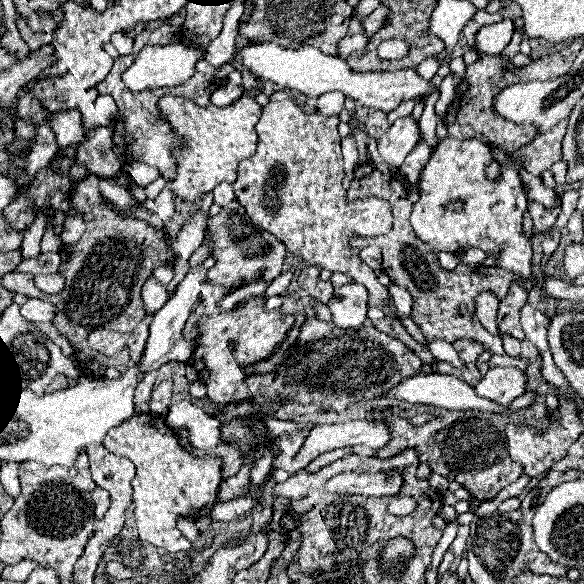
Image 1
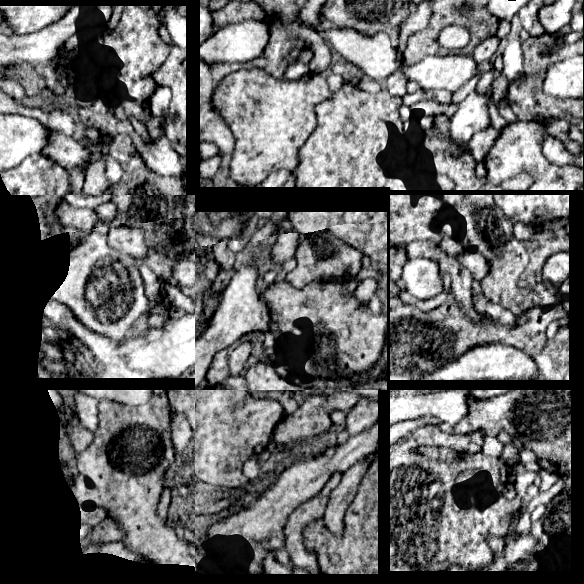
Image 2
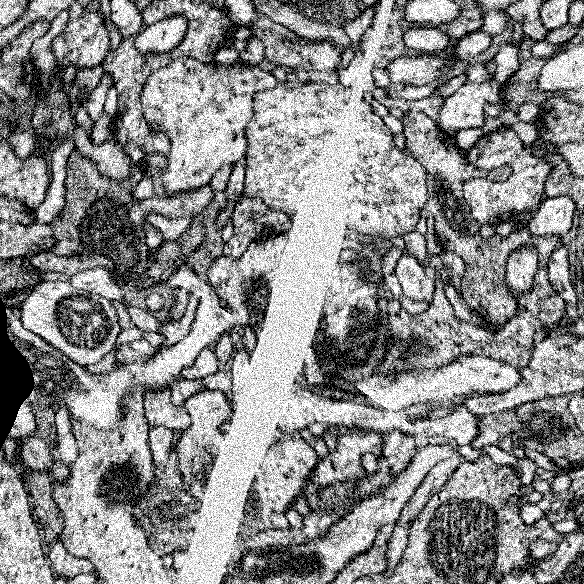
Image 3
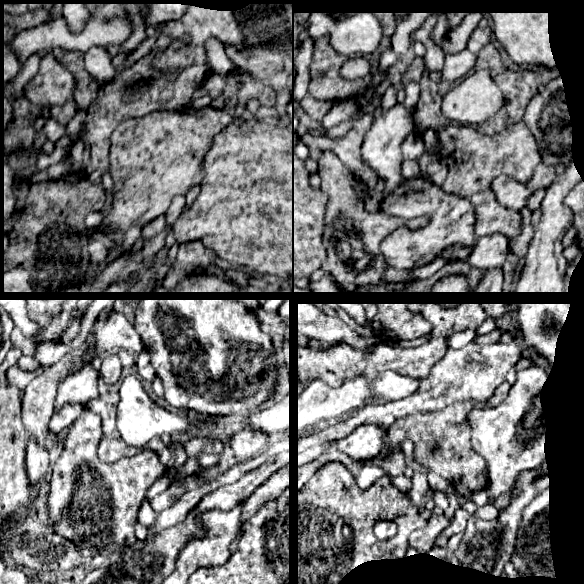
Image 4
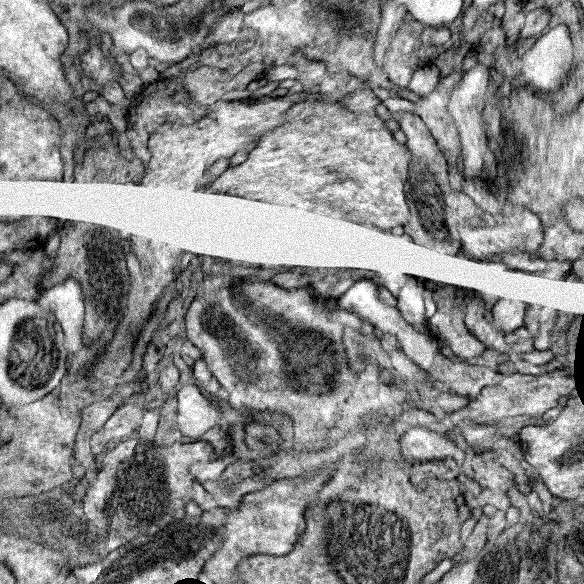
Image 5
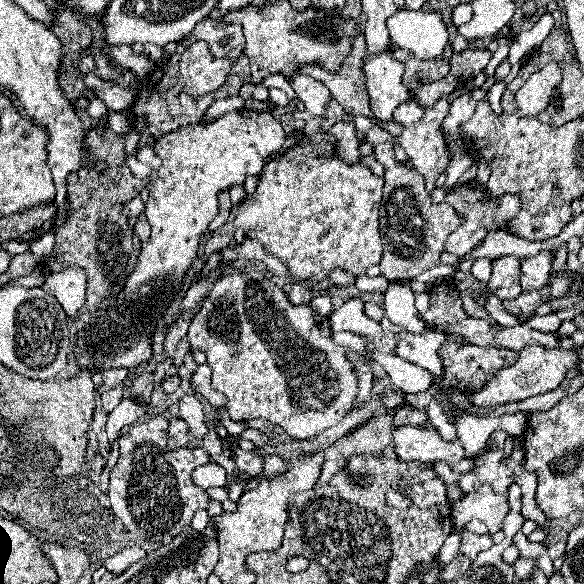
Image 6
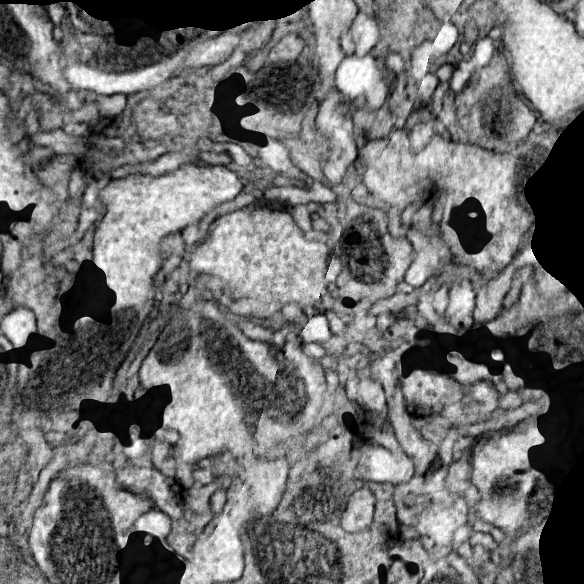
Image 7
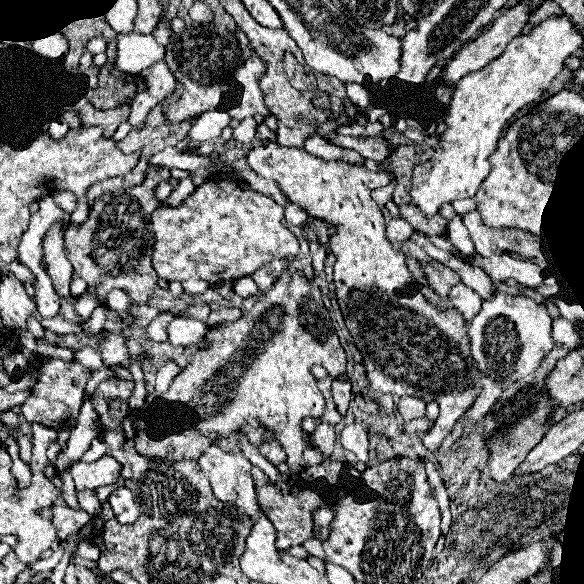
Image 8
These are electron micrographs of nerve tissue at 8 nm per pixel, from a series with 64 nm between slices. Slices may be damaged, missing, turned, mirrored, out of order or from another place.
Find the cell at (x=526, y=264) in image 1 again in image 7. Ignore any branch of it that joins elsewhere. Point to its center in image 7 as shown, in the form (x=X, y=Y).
(x=428, y=258)

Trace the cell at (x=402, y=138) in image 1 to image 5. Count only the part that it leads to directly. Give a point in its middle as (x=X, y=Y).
(x=466, y=107)

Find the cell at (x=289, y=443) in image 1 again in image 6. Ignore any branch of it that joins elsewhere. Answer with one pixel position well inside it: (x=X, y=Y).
(x=287, y=372)

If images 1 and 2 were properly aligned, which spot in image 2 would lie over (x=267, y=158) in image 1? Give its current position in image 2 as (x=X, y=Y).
(x=326, y=139)

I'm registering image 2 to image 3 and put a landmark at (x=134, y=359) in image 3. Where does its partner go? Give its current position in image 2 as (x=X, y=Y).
(x=152, y=337)

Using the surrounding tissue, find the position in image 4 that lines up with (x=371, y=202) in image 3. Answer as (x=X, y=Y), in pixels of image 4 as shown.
(x=263, y=237)

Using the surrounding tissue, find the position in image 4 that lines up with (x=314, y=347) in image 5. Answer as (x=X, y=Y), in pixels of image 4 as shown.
(x=257, y=357)

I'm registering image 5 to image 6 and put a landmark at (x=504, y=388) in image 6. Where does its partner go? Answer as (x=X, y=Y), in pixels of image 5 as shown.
(x=498, y=404)

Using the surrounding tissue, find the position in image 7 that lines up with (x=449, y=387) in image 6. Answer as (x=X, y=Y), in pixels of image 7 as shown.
(x=400, y=408)

